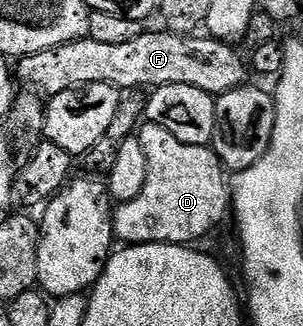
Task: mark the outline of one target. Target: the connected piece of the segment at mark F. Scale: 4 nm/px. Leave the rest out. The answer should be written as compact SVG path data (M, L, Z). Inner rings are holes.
M145 31L137 35L137 39L129 39L129 43L97 43L88 35L82 41L49 47L49 51L18 58L17 77L47 99L61 95L61 91L93 83L114 85L120 91L143 91L139 89L185 83L185 87L201 87L201 91L212 95L228 93L248 84L248 62L235 50L238 48L234 44L217 41L210 35L162 32Z

